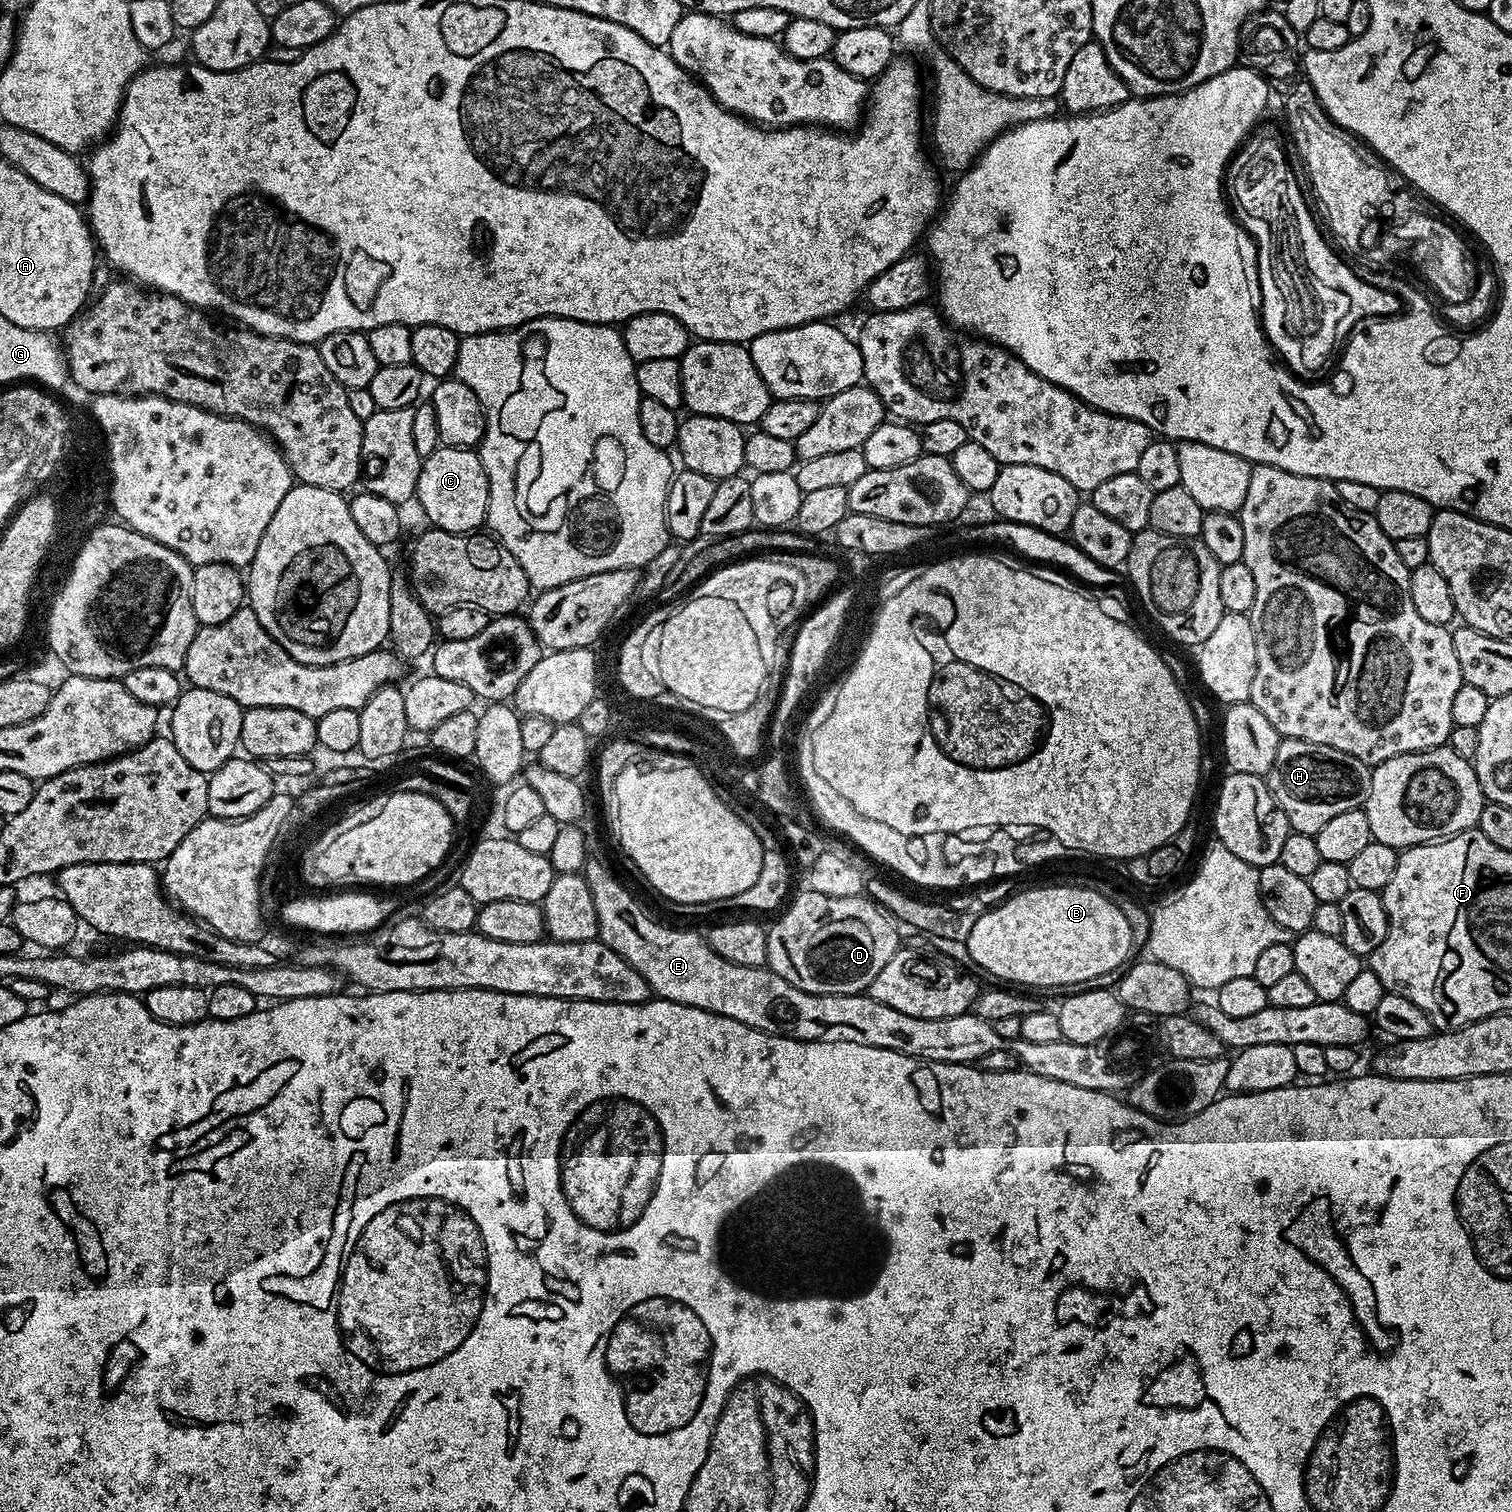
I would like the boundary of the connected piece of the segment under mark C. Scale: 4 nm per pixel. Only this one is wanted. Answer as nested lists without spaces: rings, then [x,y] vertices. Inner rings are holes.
[[[438,447],[423,457],[416,483],[415,503],[420,503],[427,522],[433,528],[441,528],[447,532],[472,534],[485,527],[488,518],[488,479],[486,470],[480,461],[479,451],[471,448]]]

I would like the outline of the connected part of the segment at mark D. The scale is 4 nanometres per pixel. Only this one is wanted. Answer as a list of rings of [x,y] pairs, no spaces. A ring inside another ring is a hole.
[[[807,890],[801,892],[796,901],[793,899],[779,913],[780,921],[767,929],[767,967],[786,978],[790,986],[810,994],[867,993],[870,982],[878,978],[882,966],[902,946],[889,913],[864,894],[834,898]]]

